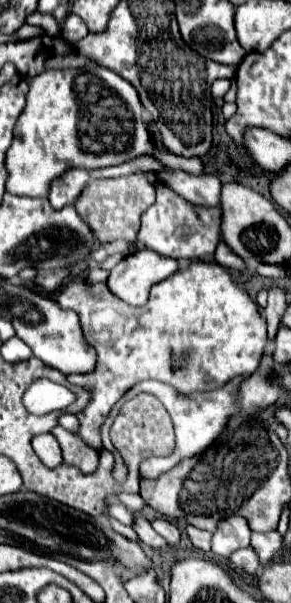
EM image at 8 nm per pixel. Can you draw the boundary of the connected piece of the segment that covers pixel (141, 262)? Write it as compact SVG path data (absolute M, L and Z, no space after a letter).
M141 249L111 269L107 287L129 305L145 305L149 289L177 271L179 261Z

